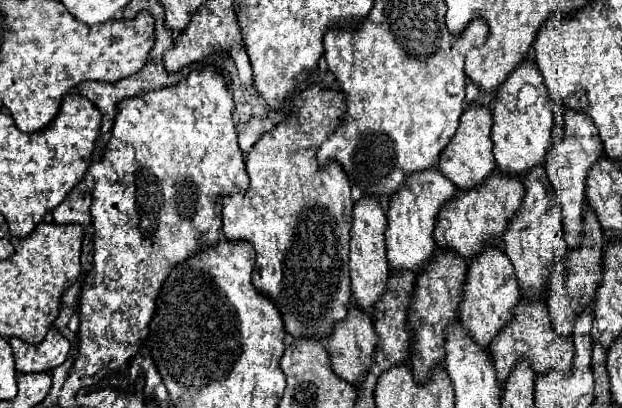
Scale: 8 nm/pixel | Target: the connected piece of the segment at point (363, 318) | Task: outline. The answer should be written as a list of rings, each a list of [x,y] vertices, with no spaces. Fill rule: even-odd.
[[[349,304],[347,316],[341,320],[341,324],[337,322],[331,330],[331,336],[327,340],[327,350],[329,350],[333,372],[341,376],[343,380],[347,380],[349,384],[359,386],[369,362],[373,360],[373,352],[375,352],[375,328],[373,328],[371,316],[359,310],[355,304]]]

